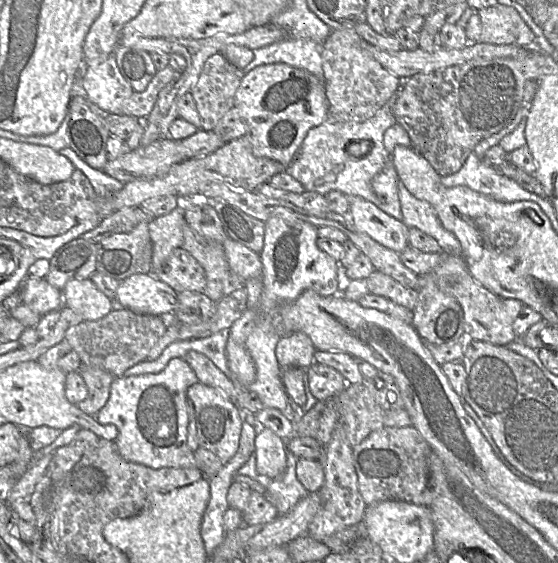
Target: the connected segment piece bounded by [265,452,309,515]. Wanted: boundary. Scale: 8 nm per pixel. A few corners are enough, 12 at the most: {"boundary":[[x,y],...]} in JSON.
{"boundary":[[288,452],[284,473],[265,481],[269,502],[280,515],[309,493],[297,479],[297,460]]}

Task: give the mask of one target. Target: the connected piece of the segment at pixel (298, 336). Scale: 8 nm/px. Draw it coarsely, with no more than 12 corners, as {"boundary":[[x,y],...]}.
{"boundary":[[304,333],[278,340],[282,369],[307,369],[316,348]]}

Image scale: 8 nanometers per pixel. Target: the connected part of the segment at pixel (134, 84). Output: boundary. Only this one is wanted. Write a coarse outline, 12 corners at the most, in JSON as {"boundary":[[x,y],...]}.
{"boundary":[[119,44],[114,57],[135,92],[157,73],[151,54]]}

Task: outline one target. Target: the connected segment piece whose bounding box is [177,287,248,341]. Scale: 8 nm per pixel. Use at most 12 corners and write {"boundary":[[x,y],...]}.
{"boundary":[[242,287],[219,300],[208,321],[178,326],[177,340],[229,330],[247,310]]}

